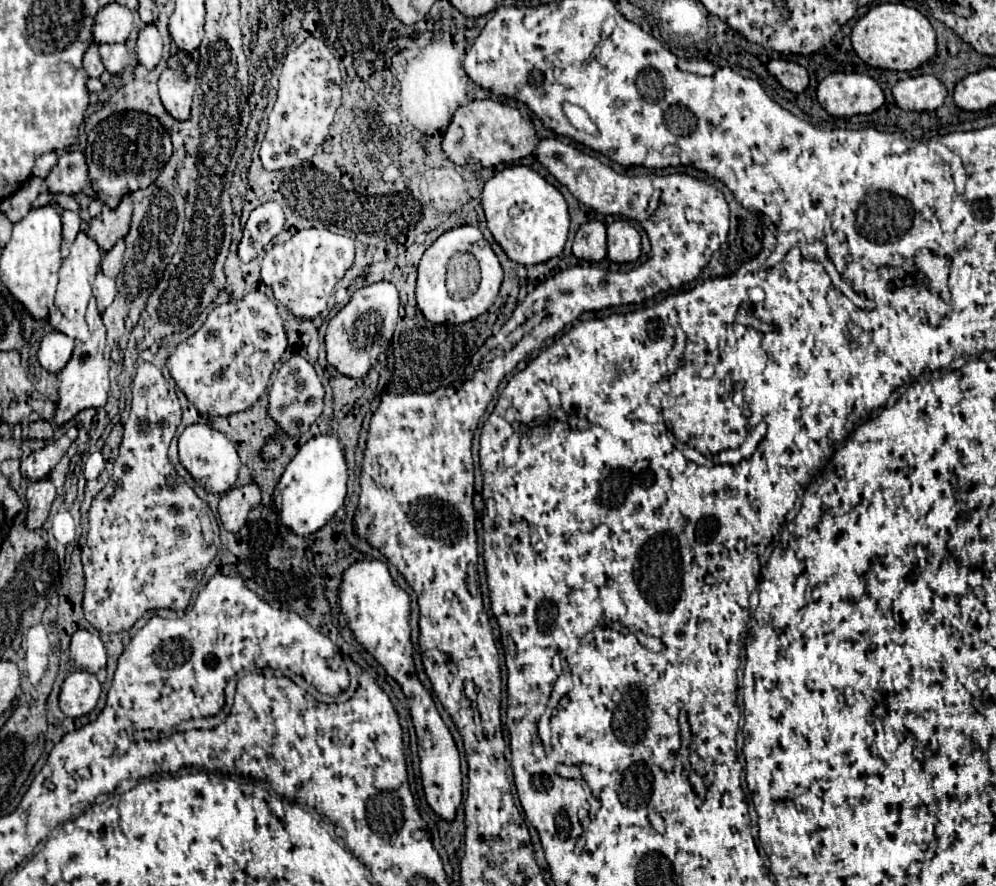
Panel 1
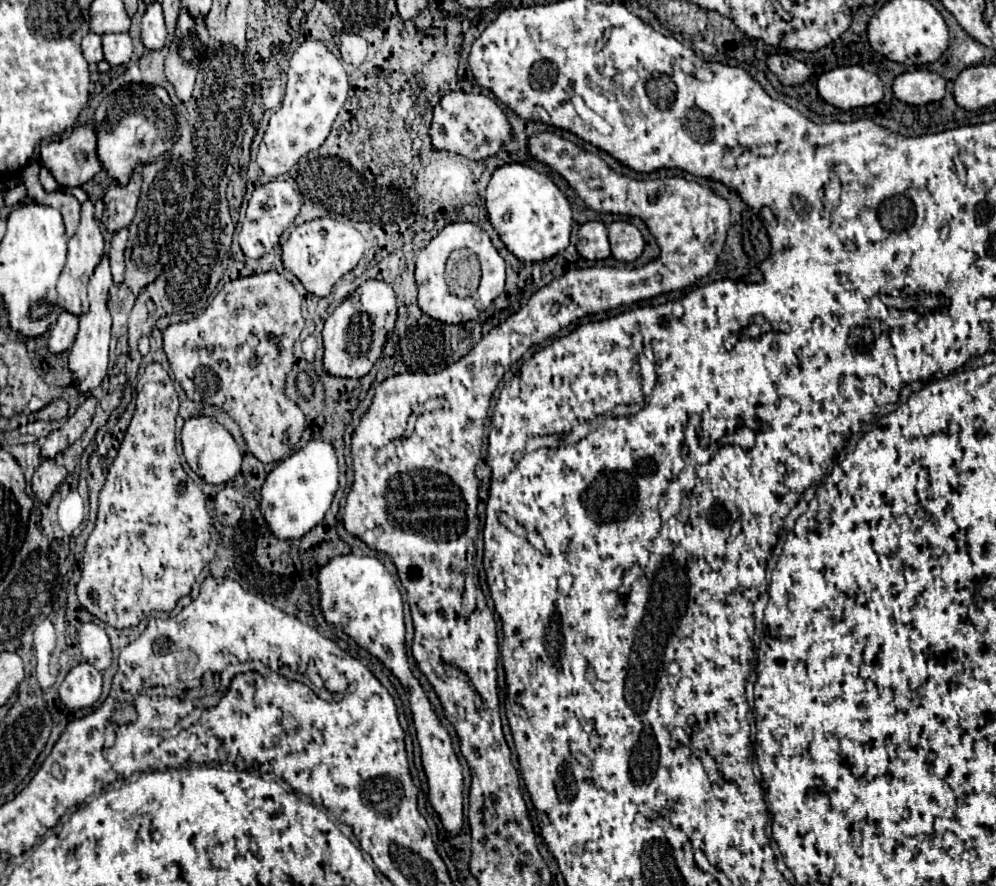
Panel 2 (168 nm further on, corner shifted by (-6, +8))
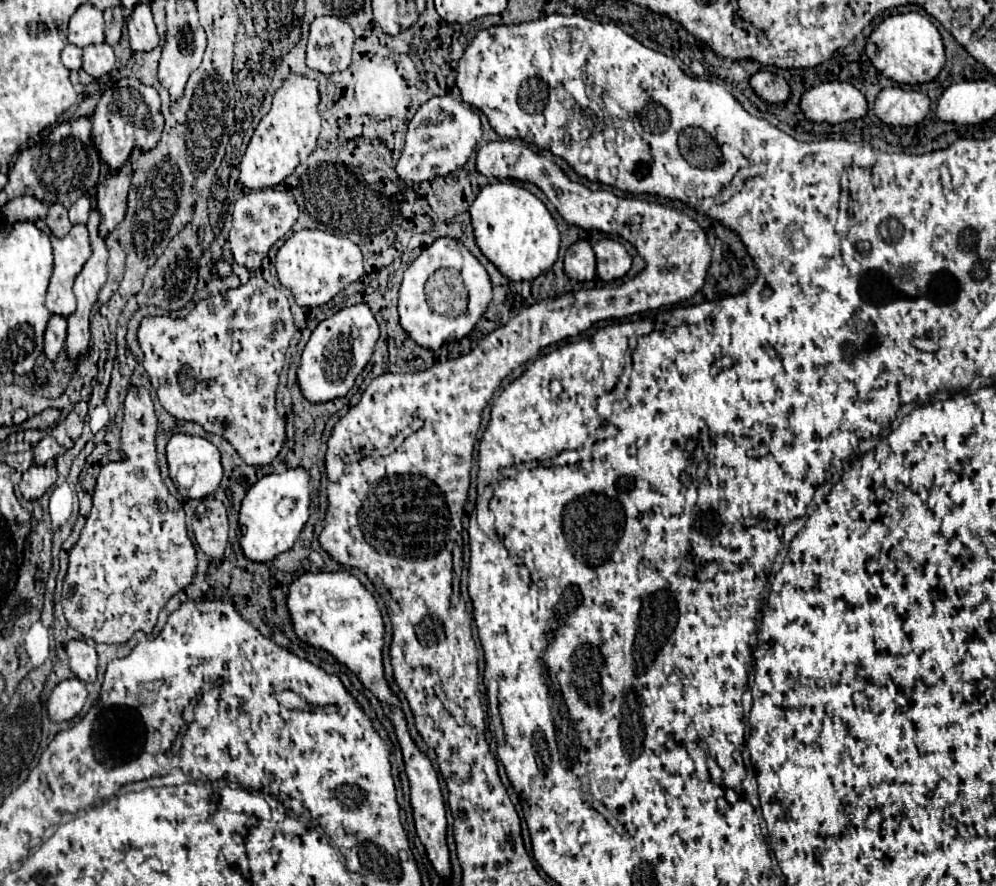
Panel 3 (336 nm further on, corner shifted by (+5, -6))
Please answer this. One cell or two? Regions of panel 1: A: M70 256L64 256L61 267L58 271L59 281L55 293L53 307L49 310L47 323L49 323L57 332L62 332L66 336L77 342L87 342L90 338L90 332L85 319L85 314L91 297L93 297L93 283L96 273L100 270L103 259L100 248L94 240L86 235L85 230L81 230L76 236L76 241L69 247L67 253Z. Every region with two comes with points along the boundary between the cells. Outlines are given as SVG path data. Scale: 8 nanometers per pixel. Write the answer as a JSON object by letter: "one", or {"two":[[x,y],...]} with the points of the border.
{"A":"one"}

